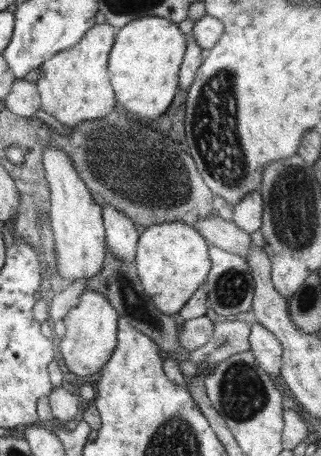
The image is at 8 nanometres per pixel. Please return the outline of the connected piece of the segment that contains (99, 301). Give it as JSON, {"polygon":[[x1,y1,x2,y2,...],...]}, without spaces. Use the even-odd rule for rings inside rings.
{"polygon":[[86,290,79,296,77,305,62,319,66,325,66,333,59,341,59,351,71,373,83,378,100,373,118,342,119,316,118,311,102,293]]}

